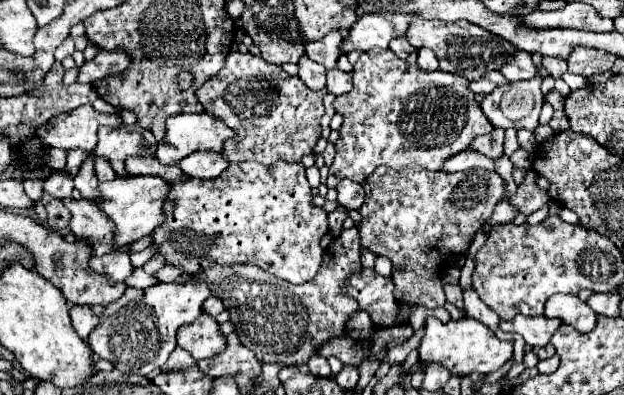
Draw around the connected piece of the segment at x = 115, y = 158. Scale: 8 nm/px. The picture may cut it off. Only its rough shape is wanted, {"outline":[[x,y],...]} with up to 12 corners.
{"outline":[[100,127],[94,155],[116,177],[130,177],[128,157],[154,157],[148,129]]}

